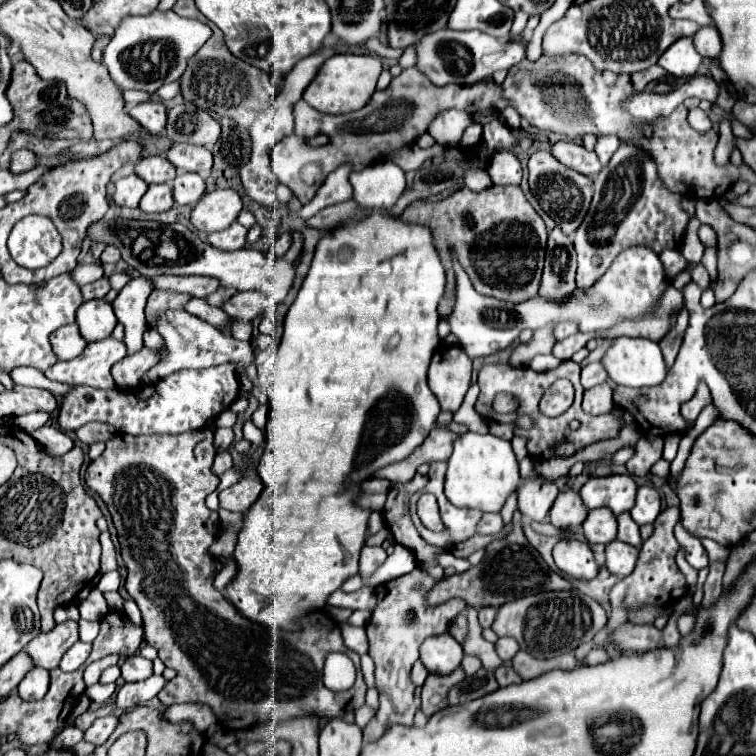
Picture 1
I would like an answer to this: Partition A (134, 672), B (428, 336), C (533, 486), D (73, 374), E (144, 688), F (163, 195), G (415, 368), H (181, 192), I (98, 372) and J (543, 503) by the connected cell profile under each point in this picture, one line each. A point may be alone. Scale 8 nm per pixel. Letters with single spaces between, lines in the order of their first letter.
A
B G
C J
D I
E
F
H

